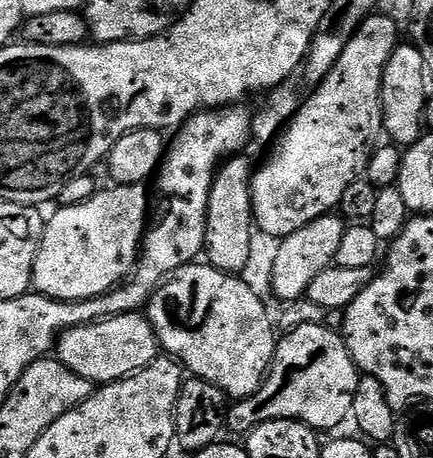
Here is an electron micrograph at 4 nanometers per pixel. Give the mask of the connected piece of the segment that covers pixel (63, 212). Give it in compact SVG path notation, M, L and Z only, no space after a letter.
M147 186L110 187L112 190L100 189L89 200L76 206L59 206L52 218L46 219L43 227L43 239L33 264L31 284L34 293L44 294L47 298L56 298L58 302L69 300L89 300L107 293L120 285L130 275L139 260L141 239L145 233L143 222L143 205L147 202Z

